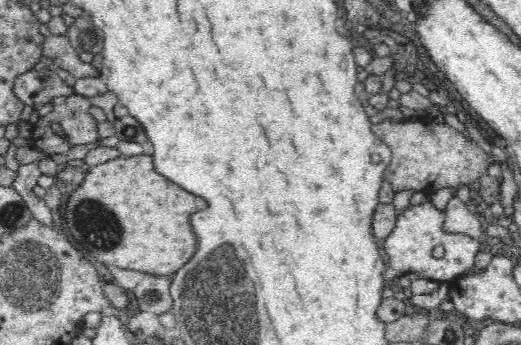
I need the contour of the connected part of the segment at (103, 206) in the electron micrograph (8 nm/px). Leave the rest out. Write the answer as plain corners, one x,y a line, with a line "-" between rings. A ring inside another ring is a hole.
118,155
90,166
83,180
63,202
61,217
63,232
69,242
87,257
93,254
95,258
101,258
98,264
126,269
138,275
171,275
193,252
191,246
195,246
195,240
187,216
199,208
205,208
205,202
155,172
149,155

